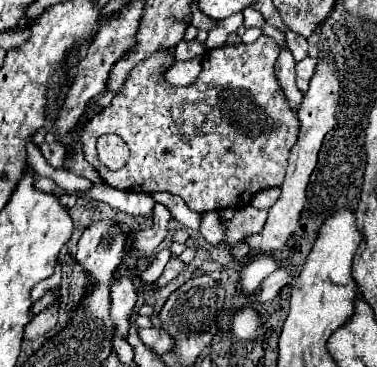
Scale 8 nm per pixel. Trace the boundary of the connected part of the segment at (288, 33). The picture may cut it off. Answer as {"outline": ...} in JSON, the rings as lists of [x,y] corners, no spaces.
{"outline":[[[271,21],[271,23],[273,23],[273,25],[277,25],[277,27],[285,33],[287,49],[293,53],[295,61],[303,61],[303,59],[307,57],[307,39],[305,39],[305,37],[301,37],[301,35],[297,35],[297,33],[293,33],[291,29],[287,29],[283,21]]]}

